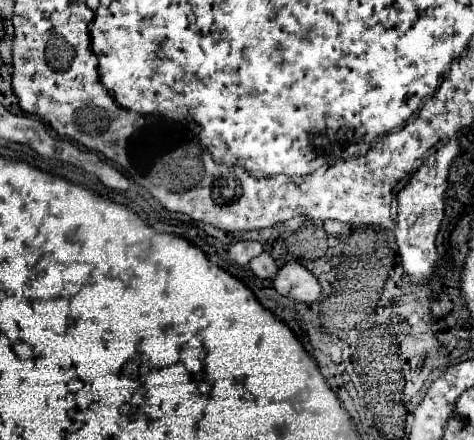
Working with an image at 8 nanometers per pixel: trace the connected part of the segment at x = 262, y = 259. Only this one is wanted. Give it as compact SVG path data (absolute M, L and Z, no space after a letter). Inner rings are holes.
M268 253L258 255L256 259L252 259L252 263L248 263L248 267L254 271L254 275L258 275L260 279L272 279L278 271L274 259Z

